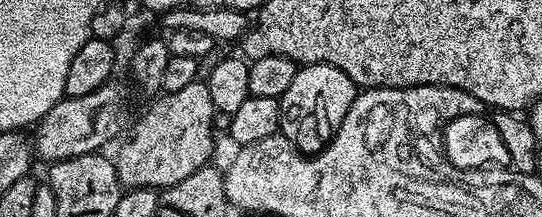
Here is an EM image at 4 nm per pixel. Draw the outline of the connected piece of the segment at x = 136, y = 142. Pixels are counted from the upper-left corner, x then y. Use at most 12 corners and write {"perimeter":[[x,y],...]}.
{"perimeter":[[197,79],[163,92],[114,153],[124,189],[212,163],[217,113]]}

